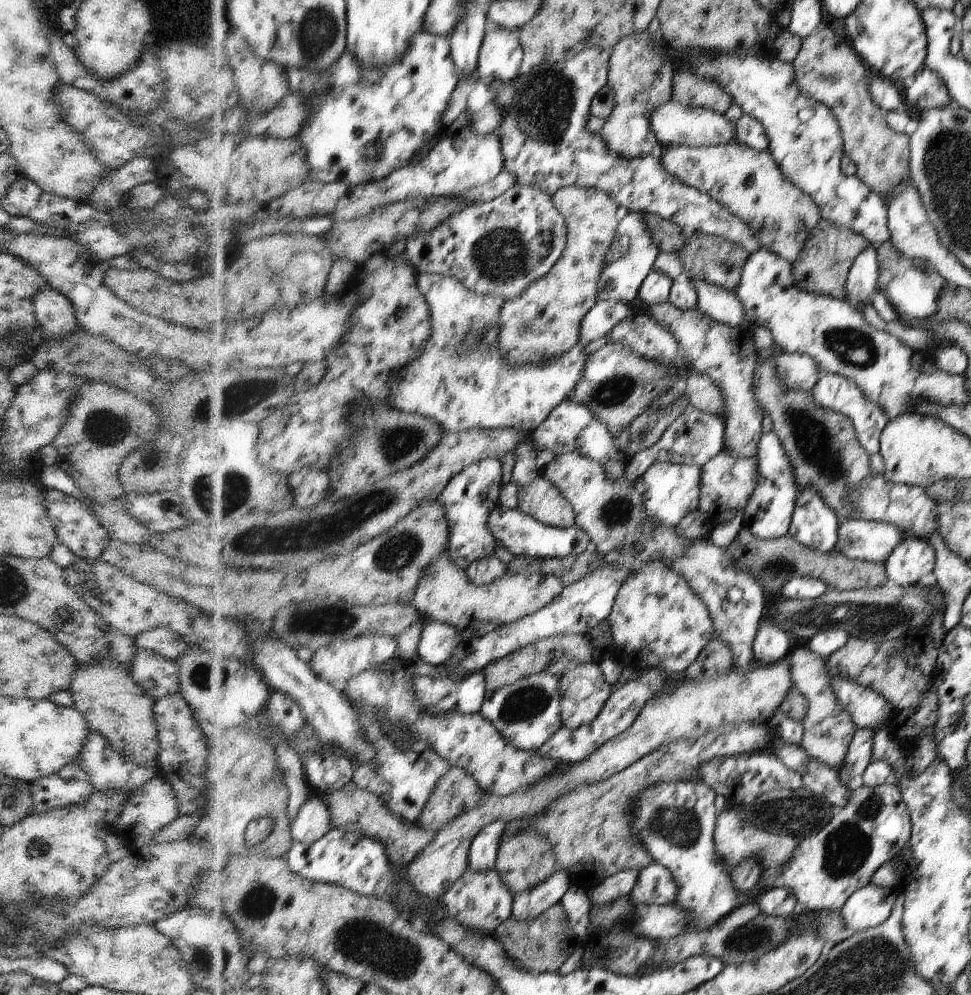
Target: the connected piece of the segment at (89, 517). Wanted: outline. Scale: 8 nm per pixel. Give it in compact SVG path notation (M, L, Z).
M46 488L46 514L51 519L57 534L57 544L65 544L79 558L99 559L108 546L109 534L98 519L76 497L57 489Z

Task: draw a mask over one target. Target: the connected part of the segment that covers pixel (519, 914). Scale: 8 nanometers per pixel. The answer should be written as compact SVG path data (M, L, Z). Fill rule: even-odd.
M555 869L548 880L534 884L532 890L513 897L512 917L528 922L541 916L550 906L561 902L562 897L571 888L566 870Z

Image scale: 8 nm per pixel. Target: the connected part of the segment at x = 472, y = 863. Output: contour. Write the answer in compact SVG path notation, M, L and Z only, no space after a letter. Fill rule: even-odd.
M500 819L486 825L476 834L471 844L468 868L478 871L495 869L497 853L505 829L506 823Z

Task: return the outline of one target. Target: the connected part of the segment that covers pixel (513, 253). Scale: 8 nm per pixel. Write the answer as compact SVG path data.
M516 184L491 202L466 206L464 210L448 218L448 222L438 226L432 234L420 234L398 242L391 251L393 255L388 255L388 258L400 256L410 264L420 267L423 272L459 278L468 290L492 295L505 301L518 298L533 283L546 277L559 262L559 258L563 257L567 241L567 222L556 210L551 195L546 190L540 190L540 186L536 184L532 186Z

